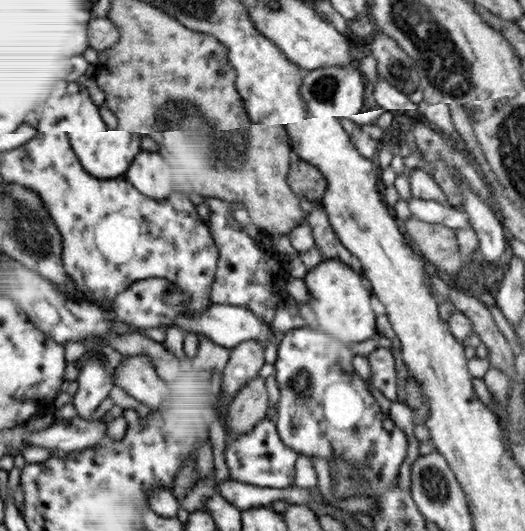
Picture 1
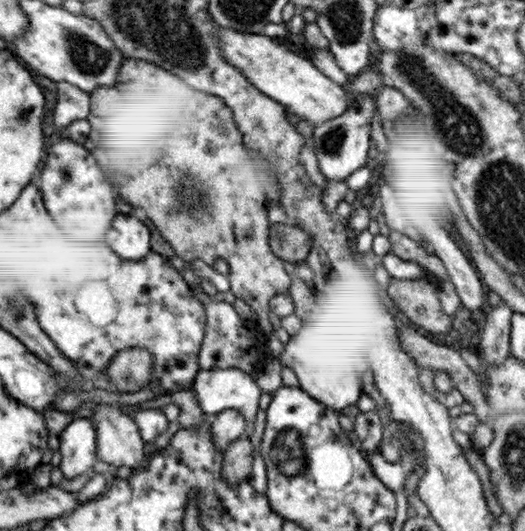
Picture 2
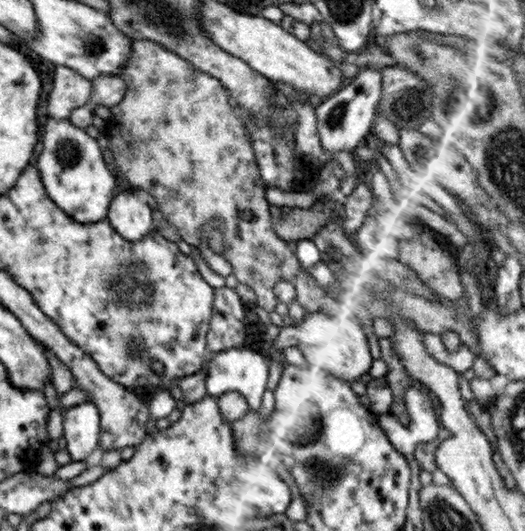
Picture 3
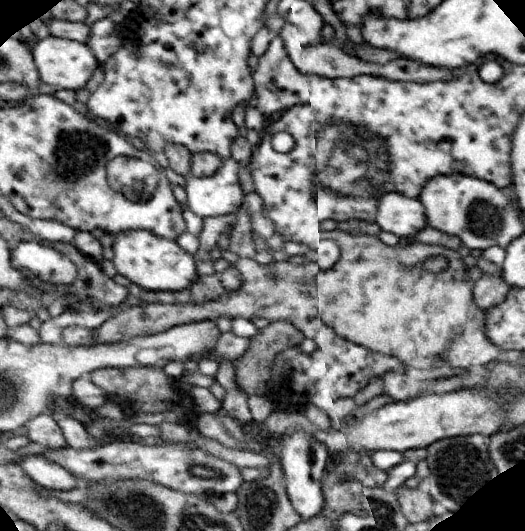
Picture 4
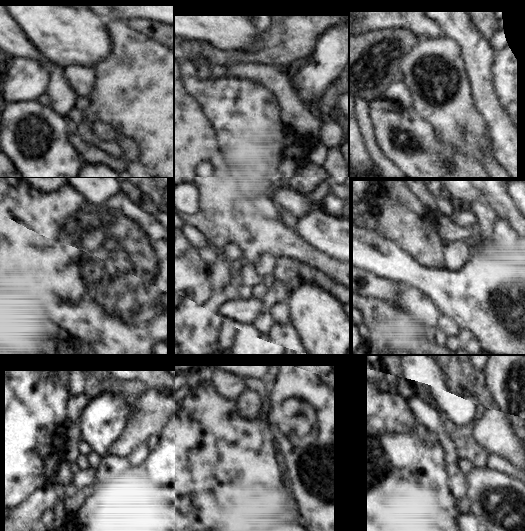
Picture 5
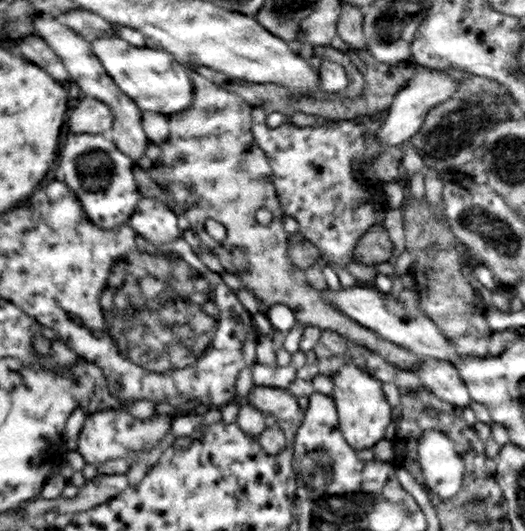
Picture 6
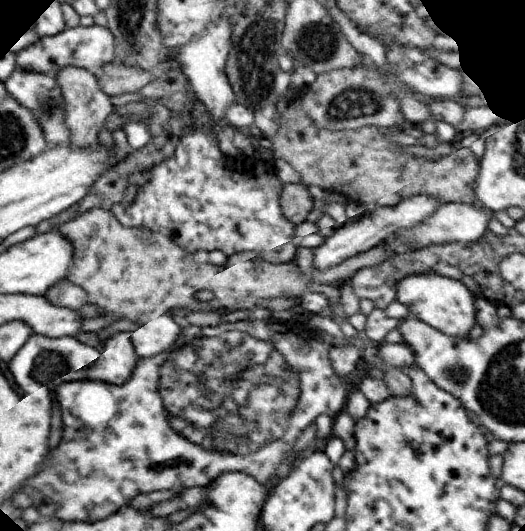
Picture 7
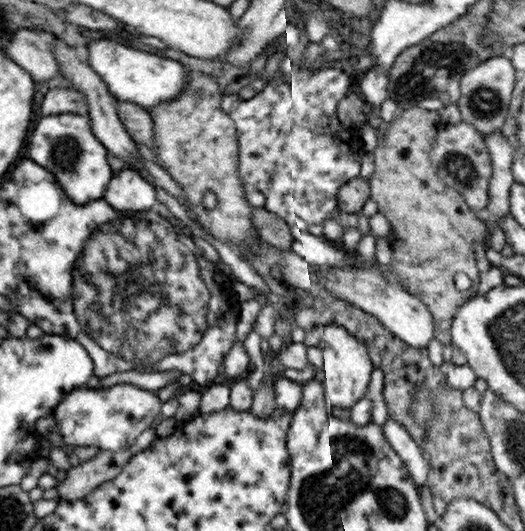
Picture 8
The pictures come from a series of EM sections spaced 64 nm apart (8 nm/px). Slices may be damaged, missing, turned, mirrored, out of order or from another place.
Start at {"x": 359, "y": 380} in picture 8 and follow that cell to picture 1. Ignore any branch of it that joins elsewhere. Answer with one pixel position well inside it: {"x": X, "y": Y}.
{"x": 341, "y": 297}

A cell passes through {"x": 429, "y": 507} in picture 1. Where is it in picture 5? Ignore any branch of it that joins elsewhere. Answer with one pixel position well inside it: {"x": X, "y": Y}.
{"x": 505, "y": 506}

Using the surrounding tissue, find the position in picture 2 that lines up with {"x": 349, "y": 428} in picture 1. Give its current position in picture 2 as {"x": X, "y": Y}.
{"x": 336, "y": 489}

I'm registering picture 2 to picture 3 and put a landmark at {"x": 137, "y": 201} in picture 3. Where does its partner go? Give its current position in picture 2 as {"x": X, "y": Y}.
{"x": 135, "y": 217}

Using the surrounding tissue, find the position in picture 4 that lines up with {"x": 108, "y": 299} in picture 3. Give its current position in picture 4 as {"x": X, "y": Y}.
{"x": 358, "y": 133}

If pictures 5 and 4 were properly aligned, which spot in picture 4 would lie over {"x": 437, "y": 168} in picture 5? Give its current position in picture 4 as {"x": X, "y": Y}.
{"x": 145, "y": 466}

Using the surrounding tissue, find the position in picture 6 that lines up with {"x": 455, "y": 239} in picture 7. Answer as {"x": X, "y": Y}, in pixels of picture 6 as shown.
{"x": 422, "y": 385}

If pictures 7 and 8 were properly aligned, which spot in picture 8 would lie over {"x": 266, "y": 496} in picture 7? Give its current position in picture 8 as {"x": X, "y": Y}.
{"x": 86, "y": 390}

